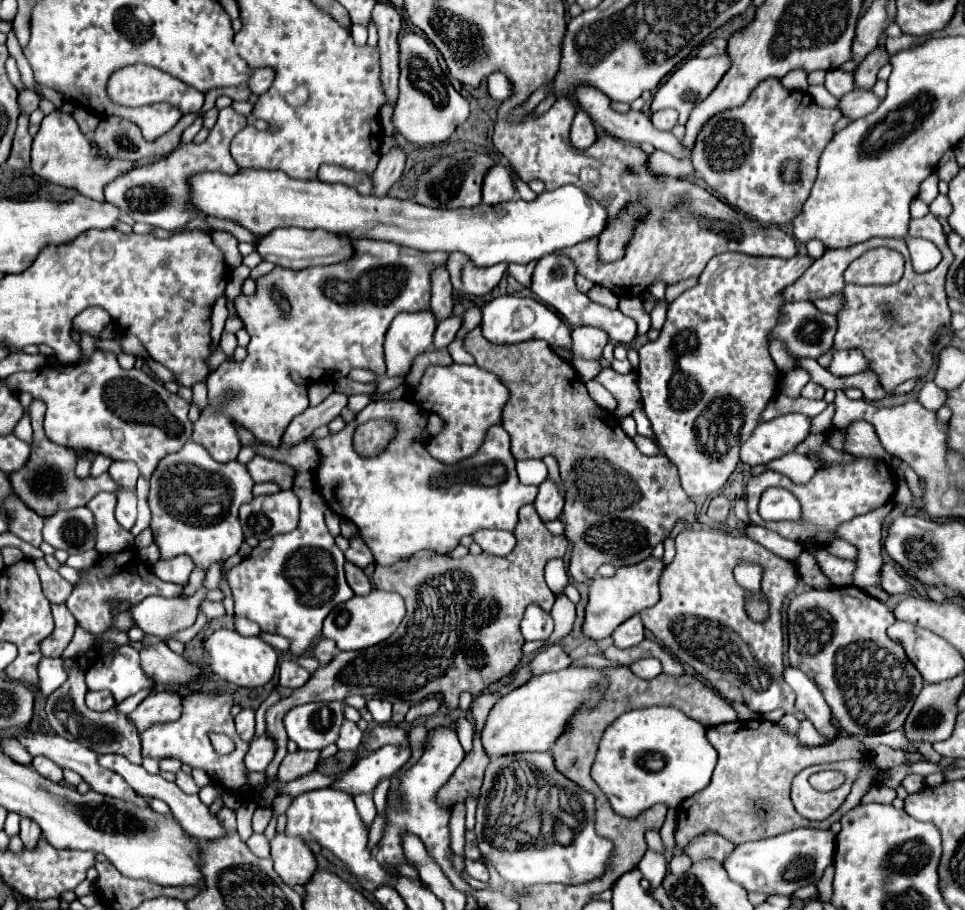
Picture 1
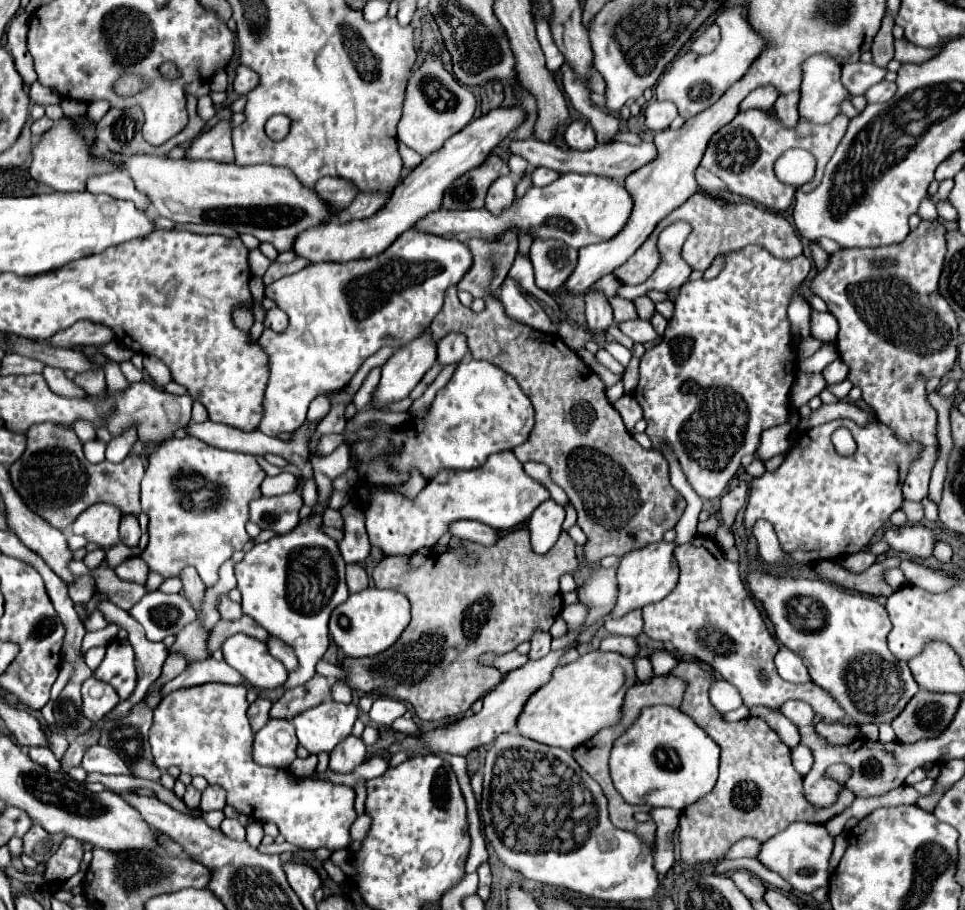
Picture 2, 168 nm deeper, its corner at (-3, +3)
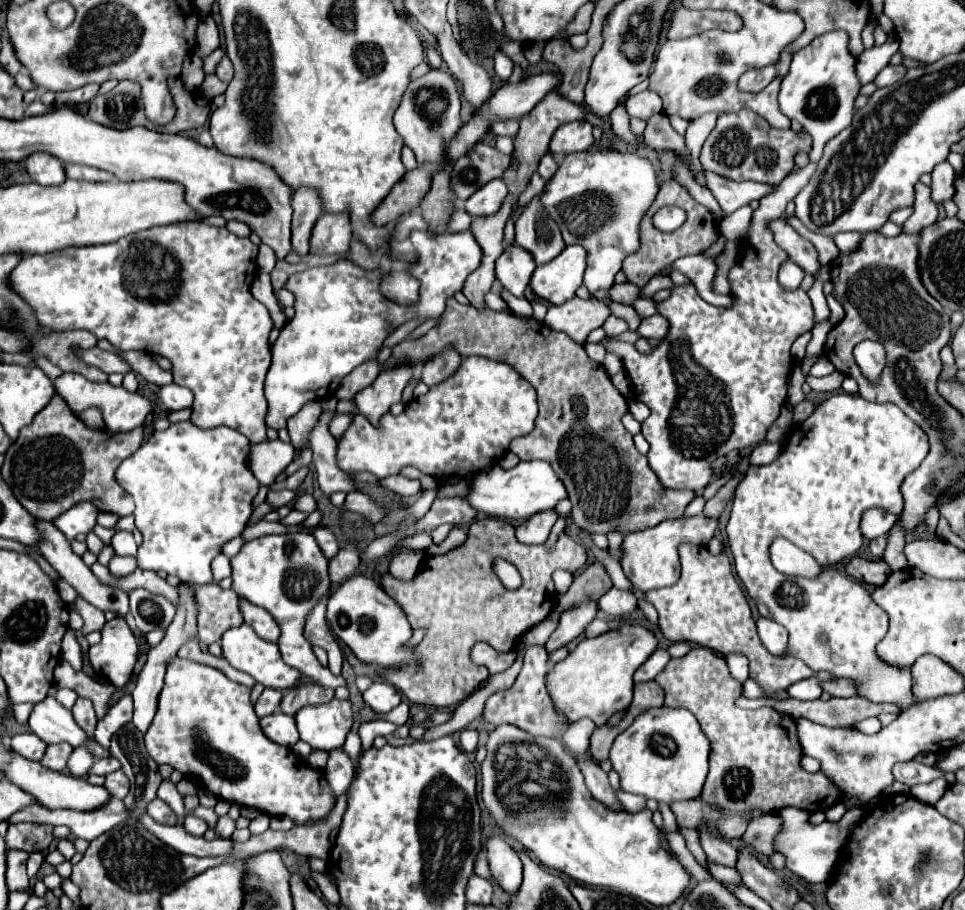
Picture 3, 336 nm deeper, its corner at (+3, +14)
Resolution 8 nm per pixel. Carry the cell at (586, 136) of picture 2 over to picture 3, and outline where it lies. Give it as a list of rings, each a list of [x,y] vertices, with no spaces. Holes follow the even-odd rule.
[[[569,122],[569,124],[561,124],[561,128],[557,128],[557,132],[551,138],[549,144],[549,152],[553,156],[567,156],[573,152],[585,152],[591,150],[595,144],[595,138],[591,134],[591,124],[589,122]]]

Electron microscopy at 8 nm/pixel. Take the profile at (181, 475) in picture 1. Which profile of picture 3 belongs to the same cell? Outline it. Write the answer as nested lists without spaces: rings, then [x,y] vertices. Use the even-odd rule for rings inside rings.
[[[177,422],[177,424],[171,424],[171,426],[169,426],[167,430],[163,430],[163,432],[153,432],[151,438],[145,440],[145,442],[141,444],[141,448],[139,448],[133,456],[129,456],[129,458],[117,468],[117,472],[115,472],[115,478],[117,478],[119,486],[121,486],[125,492],[129,492],[129,494],[133,496],[133,500],[135,500],[135,512],[133,512],[135,528],[143,534],[143,544],[139,546],[139,552],[137,552],[137,566],[143,568],[143,570],[165,570],[167,574],[177,576],[181,582],[195,582],[195,584],[209,584],[209,582],[213,582],[213,574],[211,574],[211,562],[213,562],[213,558],[221,552],[221,544],[233,540],[235,536],[239,536],[239,534],[245,530],[247,520],[249,520],[249,516],[251,516],[251,512],[253,512],[253,504],[251,504],[251,502],[253,502],[253,498],[257,496],[259,482],[257,482],[257,478],[253,476],[253,472],[249,470],[247,460],[249,460],[249,440],[247,440],[241,432],[237,432],[237,430],[233,430],[233,428],[221,426],[221,428],[201,430],[201,428],[197,428],[195,424],[191,424],[191,422]]]

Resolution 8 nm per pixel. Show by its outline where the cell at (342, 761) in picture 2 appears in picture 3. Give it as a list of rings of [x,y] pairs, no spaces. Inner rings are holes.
[[[343,750],[329,752],[329,762],[327,762],[323,776],[335,798],[339,798],[341,794],[347,792],[347,788],[353,780],[353,766],[355,766],[355,762]]]

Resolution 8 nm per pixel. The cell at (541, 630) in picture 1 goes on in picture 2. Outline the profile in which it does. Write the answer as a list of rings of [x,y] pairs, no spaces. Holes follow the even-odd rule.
[[[537,629],[531,637],[531,651],[529,651],[529,657],[531,659],[541,659],[549,653],[549,647],[551,647],[551,633],[549,631],[541,631]]]

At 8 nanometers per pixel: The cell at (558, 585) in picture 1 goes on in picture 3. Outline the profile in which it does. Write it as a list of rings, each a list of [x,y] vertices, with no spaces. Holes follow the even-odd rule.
[[[557,570],[553,574],[553,582],[555,582],[555,588],[559,594],[565,594],[573,582],[573,574],[571,572],[565,572],[565,570]]]

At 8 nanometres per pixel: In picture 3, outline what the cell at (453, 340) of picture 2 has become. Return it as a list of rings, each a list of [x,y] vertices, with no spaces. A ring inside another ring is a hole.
[[[445,348],[445,352],[441,356],[435,356],[433,360],[425,362],[423,366],[423,382],[431,388],[441,384],[443,380],[447,380],[449,376],[453,376],[457,372],[461,364],[461,356],[457,356],[457,352],[453,352],[451,348]]]

